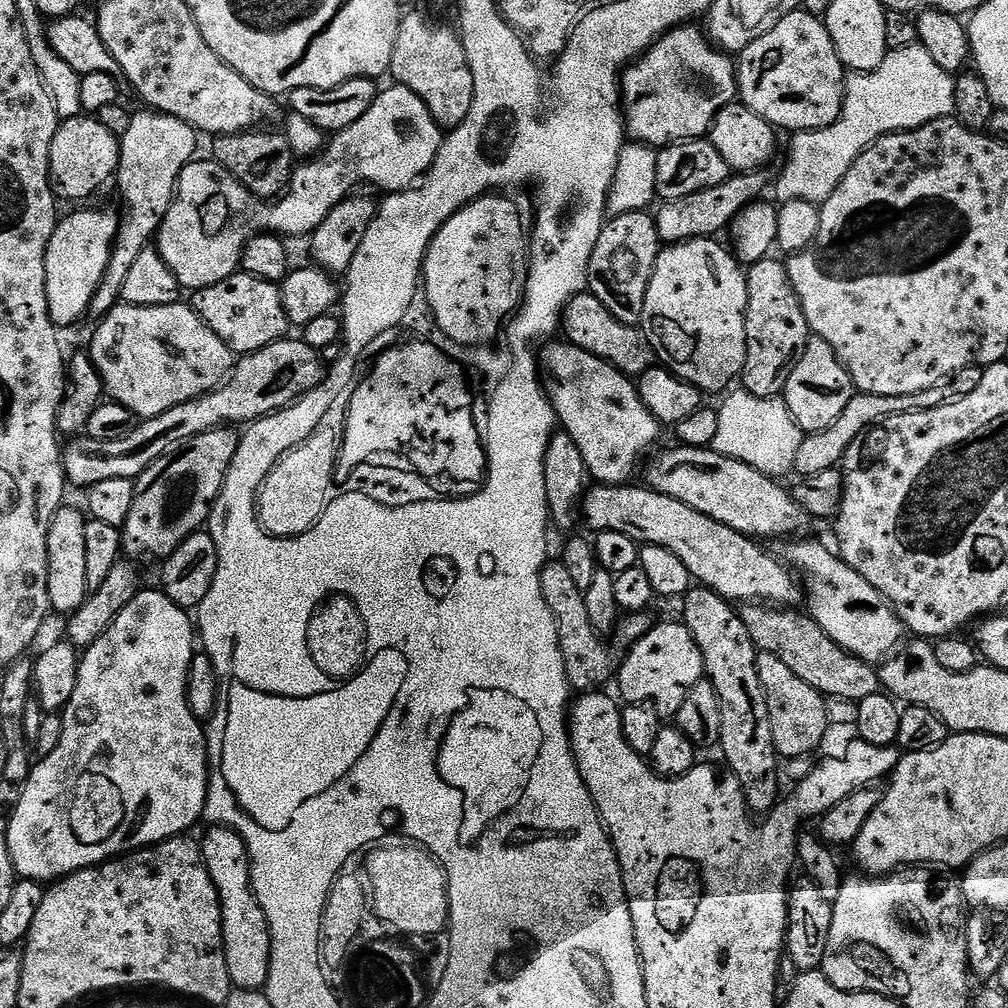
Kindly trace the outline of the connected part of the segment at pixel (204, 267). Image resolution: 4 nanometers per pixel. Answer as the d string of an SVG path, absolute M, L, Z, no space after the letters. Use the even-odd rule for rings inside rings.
M391 86L379 93L376 100L346 130L335 133L325 143L319 158L309 159L301 163L292 173L292 183L279 198L269 202L246 190L234 174L227 172L221 164L211 159L197 159L187 164L182 170L176 186L176 198L166 214L163 224L158 229L158 251L175 274L181 289L196 288L203 290L230 278L240 268L240 259L244 256L244 248L248 239L257 234L283 234L288 236L307 237L343 200L357 191L359 184L373 184L381 188L381 193L391 194L411 188L430 170L440 145L444 143L445 133L440 124L430 114L426 102L414 94L414 90Z

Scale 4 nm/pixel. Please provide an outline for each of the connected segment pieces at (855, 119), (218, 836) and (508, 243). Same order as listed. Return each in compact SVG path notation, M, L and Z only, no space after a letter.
M919 46L889 51L882 66L872 72L852 72L844 81L844 105L838 118L830 126L791 137L784 173L776 180L775 199L827 200L846 178L850 166L876 140L892 132L912 132L923 124L949 119L956 111L955 88L953 73L942 70Z
M212 826L207 829L200 849L210 870L210 878L218 890L222 906L222 938L226 954L226 970L232 979L233 989L242 992L258 992L268 987L272 939L263 906L252 889L252 863L246 850L246 842L232 828Z
M489 194L480 196L477 200L472 200L462 210L450 217L438 230L438 234L430 242L428 253L424 256L424 266L422 269L422 292L428 295L428 308L432 311L432 316L436 319L436 324L440 327L440 332L444 336L452 339L452 344L459 346L463 340L488 340L488 336L496 338L496 328L500 328L500 320L504 320L504 312L509 312L512 304L520 300L520 284L524 284L524 269L528 266L528 261L524 259L524 240L520 240L520 224L516 224L516 212L504 204L504 194Z

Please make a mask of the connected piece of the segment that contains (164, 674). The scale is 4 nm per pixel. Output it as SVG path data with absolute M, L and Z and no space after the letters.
M142 590L136 597L127 604L118 614L118 618L114 618L114 622L106 630L106 634L102 634L102 638L98 638L98 642L89 644L86 651L83 653L80 669L78 670L78 686L74 690L74 698L70 698L70 702L62 710L64 717L64 725L62 726L62 742L58 742L58 746L54 746L54 750L49 756L37 759L32 766L32 773L30 778L26 782L26 790L22 790L22 798L17 802L14 811L11 813L8 822L8 841L10 842L10 854L12 855L12 861L16 867L17 877L25 880L38 880L41 882L55 882L65 876L70 875L71 872L80 872L83 868L94 868L98 864L103 864L106 860L111 860L117 856L125 855L133 850L139 850L141 848L147 848L153 844L160 844L164 840L171 840L174 836L185 835L189 830L195 826L199 820L202 820L204 816L204 807L208 801L208 774L210 771L210 763L208 764L208 752L210 753L210 736L206 731L204 733L205 725L201 721L196 719L196 715L190 710L188 705L188 671L192 665L192 657L194 655L194 649L192 649L192 643L195 645L198 640L197 633L194 631L194 620L192 620L185 609L180 608L175 604L170 597L168 597L164 591L156 590L156 592L148 592L148 590Z

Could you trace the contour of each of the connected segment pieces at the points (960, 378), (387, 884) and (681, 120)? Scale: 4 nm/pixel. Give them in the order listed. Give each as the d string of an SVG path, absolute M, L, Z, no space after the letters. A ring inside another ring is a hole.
M979 367L964 368L951 381L952 392L948 386L922 390L918 394L909 396L883 396L882 394L866 394L856 392L851 398L846 410L826 430L821 432L807 433L801 439L798 446L798 458L794 458L794 472L797 477L809 476L810 474L822 474L822 470L830 470L837 467L843 461L846 450L850 450L850 442L858 438L863 432L880 423L885 416L894 414L906 414L907 412L917 412L918 410L934 410L938 406L947 404L953 397L959 398L970 394L970 390L976 388L976 383L980 381L982 372Z
M408 846L412 848L380 848L377 847L371 857L370 855L366 860L366 880L370 885L370 904L374 909L376 907L376 916L380 920L385 920L386 923L389 924L392 928L397 928L400 932L405 932L408 936L436 936L445 931L448 926L448 879L446 878L446 874L444 873L444 867L436 861L433 856L431 856L428 852L424 851L423 848L419 846Z
M689 22L670 30L656 41L638 60L624 69L620 78L620 94L626 132L633 141L649 146L679 144L682 140L698 140L712 131L714 118L738 96L738 72L723 51L714 50L705 33Z

